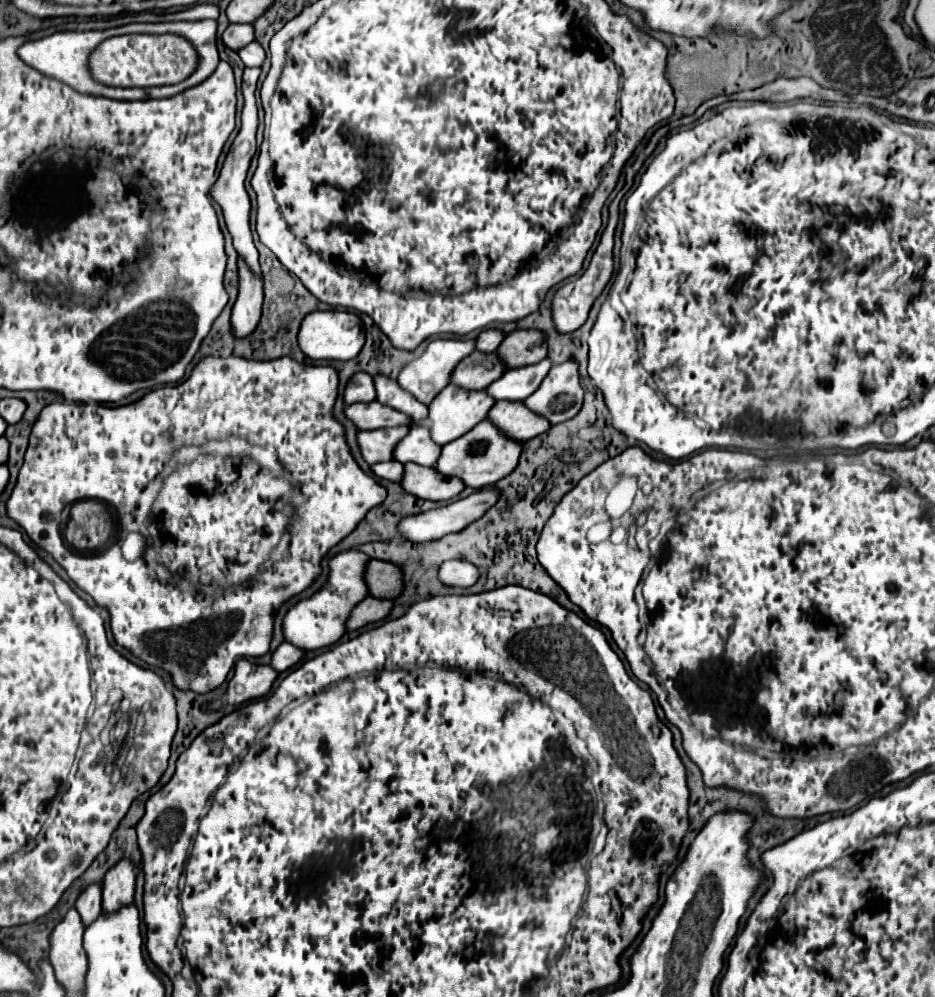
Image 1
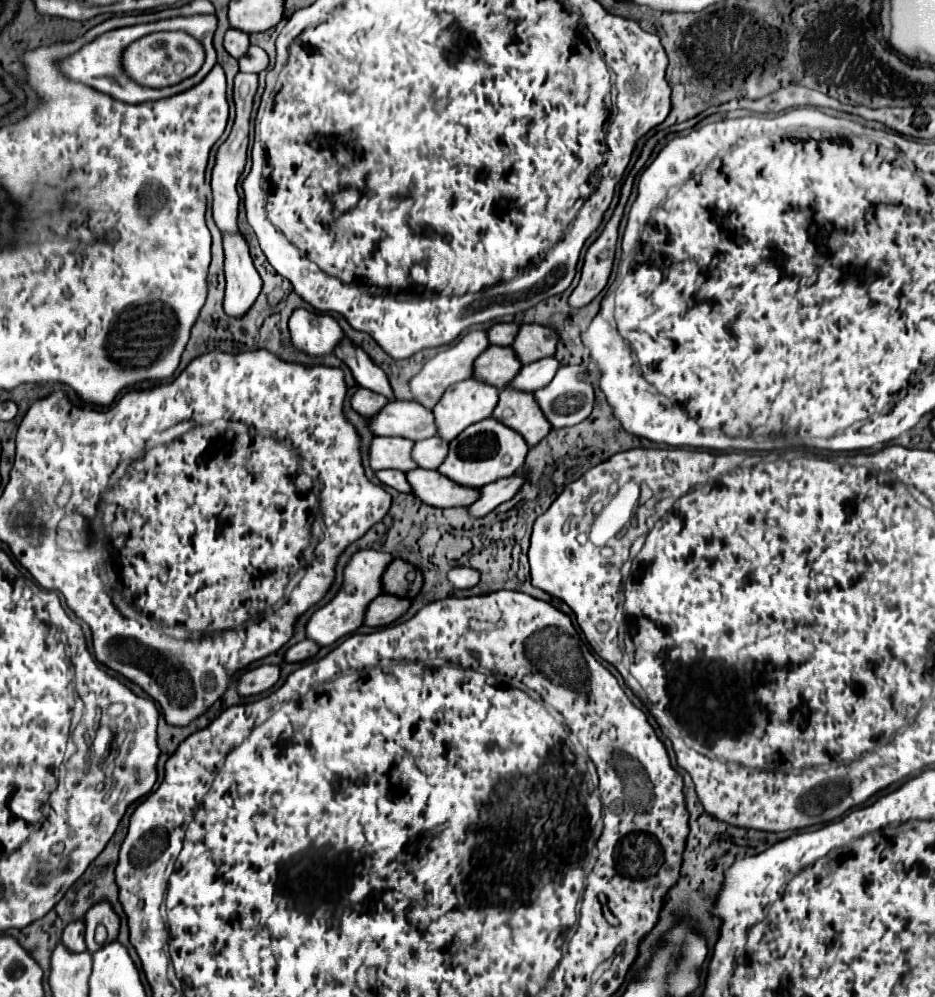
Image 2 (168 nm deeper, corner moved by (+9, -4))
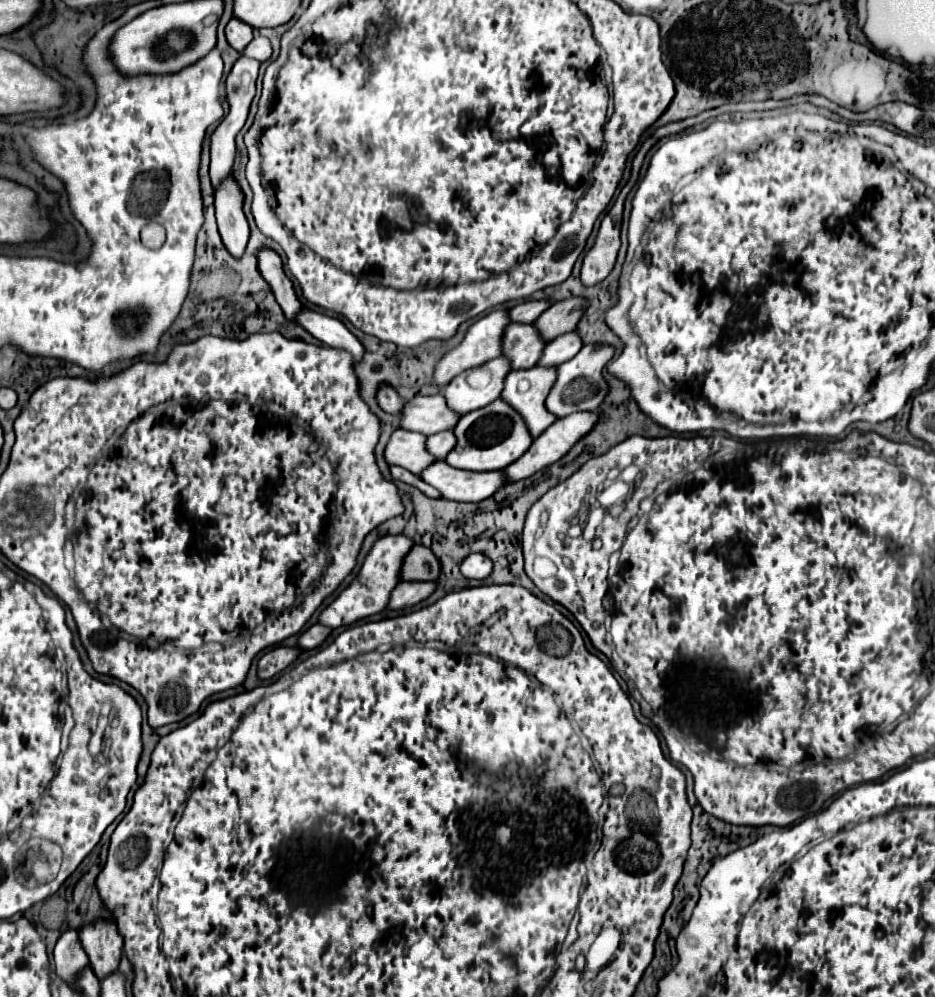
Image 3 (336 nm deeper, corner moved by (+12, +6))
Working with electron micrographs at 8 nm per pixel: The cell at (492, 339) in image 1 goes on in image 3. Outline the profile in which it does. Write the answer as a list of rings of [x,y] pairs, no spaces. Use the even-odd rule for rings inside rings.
[[[523,302],[523,304],[517,304],[515,308],[509,310],[509,320],[511,322],[521,322],[521,324],[531,324],[543,310],[549,308],[551,302]]]

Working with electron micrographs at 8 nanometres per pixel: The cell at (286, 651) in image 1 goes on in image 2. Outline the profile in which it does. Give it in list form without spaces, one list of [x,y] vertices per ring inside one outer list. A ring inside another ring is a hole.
[[[302,640],[302,642],[294,644],[294,646],[286,652],[284,660],[286,660],[286,662],[302,662],[302,660],[308,660],[308,658],[316,656],[318,650],[320,650],[320,646],[318,646],[316,642],[312,642],[312,640]]]

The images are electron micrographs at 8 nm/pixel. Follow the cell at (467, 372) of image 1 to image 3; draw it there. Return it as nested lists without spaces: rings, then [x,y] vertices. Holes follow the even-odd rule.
[[[509,324],[503,332],[501,348],[503,356],[511,362],[511,370],[535,366],[541,356],[541,346],[545,346],[545,342],[541,342],[541,336],[531,324]]]

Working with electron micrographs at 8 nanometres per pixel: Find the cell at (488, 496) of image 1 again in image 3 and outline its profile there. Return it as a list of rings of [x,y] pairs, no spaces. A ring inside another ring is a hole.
[[[577,412],[561,420],[557,418],[553,426],[549,426],[539,438],[533,440],[531,448],[517,462],[509,464],[503,470],[505,478],[509,482],[517,482],[553,464],[577,442],[577,438],[585,436],[595,422],[597,422],[597,414],[593,412]]]

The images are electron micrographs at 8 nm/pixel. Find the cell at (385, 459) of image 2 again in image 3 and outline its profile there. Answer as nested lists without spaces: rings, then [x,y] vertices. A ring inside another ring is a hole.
[[[401,428],[391,434],[383,456],[387,464],[403,466],[413,474],[419,474],[425,466],[435,462],[435,458],[425,450],[425,436]]]

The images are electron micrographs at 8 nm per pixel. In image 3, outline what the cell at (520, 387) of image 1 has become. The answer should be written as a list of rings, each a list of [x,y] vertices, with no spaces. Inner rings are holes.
[[[577,332],[561,334],[553,342],[547,342],[545,344],[545,350],[543,350],[537,366],[555,368],[555,366],[563,364],[565,360],[571,360],[581,350],[581,346],[583,344],[581,344],[581,338],[577,336]]]

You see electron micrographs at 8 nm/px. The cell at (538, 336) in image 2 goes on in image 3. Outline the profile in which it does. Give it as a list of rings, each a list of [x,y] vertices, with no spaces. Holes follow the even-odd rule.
[[[569,298],[569,302],[557,302],[551,304],[549,310],[545,310],[535,322],[533,326],[537,328],[539,336],[545,342],[551,342],[553,338],[573,332],[577,318],[581,318],[585,310],[585,300],[583,298]]]

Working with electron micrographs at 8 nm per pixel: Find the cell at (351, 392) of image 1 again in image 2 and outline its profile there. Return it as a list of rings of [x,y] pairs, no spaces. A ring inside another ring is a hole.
[[[358,388],[358,392],[352,396],[352,408],[360,412],[362,416],[374,416],[376,412],[380,412],[380,408],[384,408],[384,404],[388,404],[384,396],[374,394],[372,390],[364,390],[364,388]]]

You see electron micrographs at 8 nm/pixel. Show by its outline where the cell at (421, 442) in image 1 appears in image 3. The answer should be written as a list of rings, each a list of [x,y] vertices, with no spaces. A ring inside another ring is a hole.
[[[451,430],[437,432],[427,438],[425,446],[427,446],[429,454],[433,454],[437,460],[445,460],[449,450],[453,450],[453,446],[455,446],[455,434]]]

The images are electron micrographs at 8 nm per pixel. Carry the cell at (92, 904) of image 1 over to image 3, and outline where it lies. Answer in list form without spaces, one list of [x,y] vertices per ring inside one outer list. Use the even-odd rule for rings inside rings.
[[[69,928],[59,936],[53,954],[55,954],[55,966],[59,978],[73,978],[73,974],[77,974],[81,966],[89,964],[75,928]]]

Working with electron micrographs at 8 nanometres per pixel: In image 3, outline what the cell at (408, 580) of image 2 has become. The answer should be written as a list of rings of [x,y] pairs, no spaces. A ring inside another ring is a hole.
[[[413,546],[409,550],[409,554],[403,558],[401,580],[407,580],[407,582],[413,582],[413,580],[415,582],[429,582],[429,580],[435,580],[437,574],[439,574],[437,558],[425,546]]]

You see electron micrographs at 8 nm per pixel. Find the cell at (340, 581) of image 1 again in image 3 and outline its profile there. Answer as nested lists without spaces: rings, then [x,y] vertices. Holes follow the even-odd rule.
[[[403,534],[379,538],[373,544],[373,548],[369,550],[369,554],[365,556],[365,562],[363,562],[359,574],[353,578],[353,582],[319,614],[319,624],[327,626],[327,628],[339,628],[339,626],[349,626],[357,620],[363,620],[367,616],[381,612],[387,606],[393,586],[401,580],[399,578],[401,558],[411,550],[411,546],[413,546],[411,538],[405,538]]]

